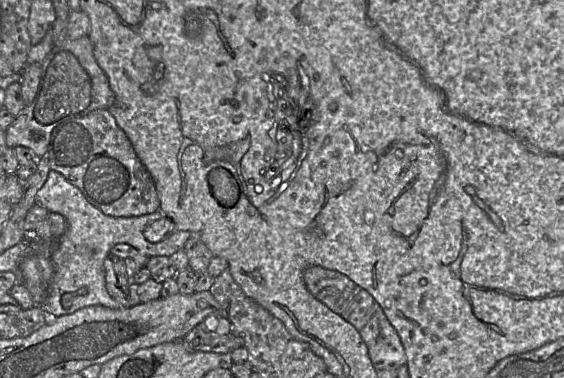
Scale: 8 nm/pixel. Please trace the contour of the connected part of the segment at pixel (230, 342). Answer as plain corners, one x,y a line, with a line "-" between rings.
202,322
187,333
182,341
189,351
214,352
222,355
229,354
232,350
244,347
242,338
233,335
217,335
202,327

